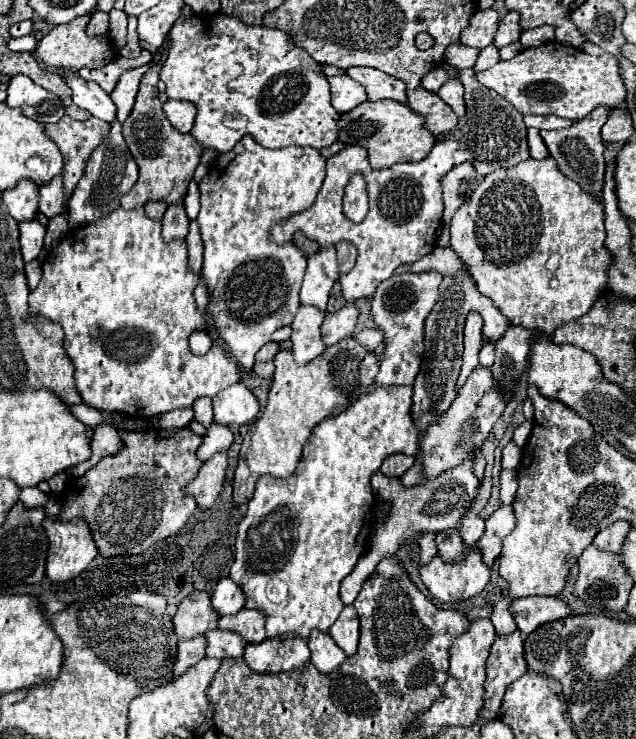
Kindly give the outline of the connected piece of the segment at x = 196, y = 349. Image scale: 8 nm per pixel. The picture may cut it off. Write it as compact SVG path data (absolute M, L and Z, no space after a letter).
M195 330L189 336L189 348L193 354L207 354L211 350L211 346L213 346L213 340L205 330Z

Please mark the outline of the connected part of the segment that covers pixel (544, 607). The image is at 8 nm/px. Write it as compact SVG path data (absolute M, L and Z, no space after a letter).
M531 596L531 598L515 598L511 600L511 614L519 632L529 634L537 626L553 620L567 618L571 614L569 606L555 596Z

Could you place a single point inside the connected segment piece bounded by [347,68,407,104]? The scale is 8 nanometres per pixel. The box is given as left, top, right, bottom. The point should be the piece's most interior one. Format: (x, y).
(379, 85)

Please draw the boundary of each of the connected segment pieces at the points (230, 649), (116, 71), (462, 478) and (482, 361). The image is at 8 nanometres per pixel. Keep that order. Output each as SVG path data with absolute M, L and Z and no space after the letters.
M215 628L215 630L205 632L205 640L207 640L205 656L209 656L209 658L237 658L237 656L243 656L245 640L235 632Z
M143 50L141 56L135 58L135 60L119 56L119 58L115 58L113 62L105 64L103 68L97 68L97 70L83 68L83 70L79 70L79 76L83 76L85 80L93 80L93 82L97 82L97 84L109 94L109 92L115 88L119 76L121 76L123 72L127 72L127 70L131 70L131 68L139 68L139 66L147 64L149 60L153 60L153 52L151 52L151 50Z
M465 460L461 466L439 474L433 482L421 484L419 488L403 488L397 478L389 478L389 476L385 476L381 472L373 474L371 486L373 486L373 492L381 500L391 502L391 512L389 512L385 522L377 524L377 528L375 528L375 532L371 536L369 550L359 558L353 572L341 582L341 600L345 604L353 604L353 600L357 598L363 582L375 570L381 556L397 552L397 546L403 544L407 538L419 536L423 532L441 532L441 530L457 526L457 522L471 508L471 502L473 502L473 498L475 498L475 494L479 490L479 478L473 472L473 460Z
M483 340L483 348L479 350L479 366L491 366L495 360L493 356L493 348L491 348L491 342Z

